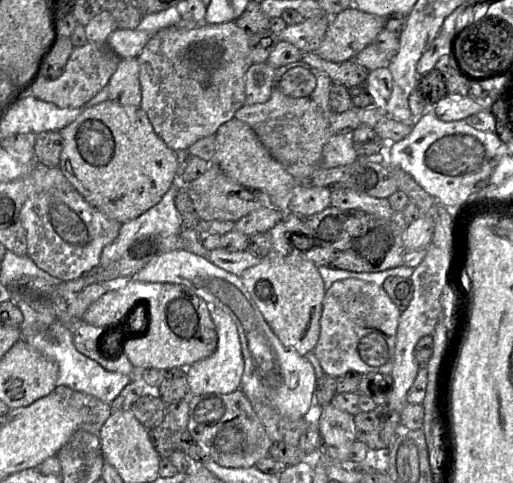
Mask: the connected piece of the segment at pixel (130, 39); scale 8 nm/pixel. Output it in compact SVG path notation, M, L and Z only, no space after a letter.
M116 29L107 38L106 44L121 58L137 58L156 33L137 29Z

